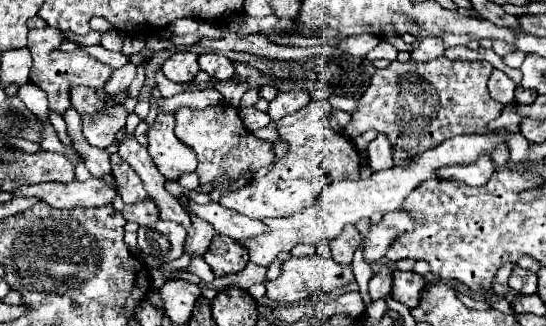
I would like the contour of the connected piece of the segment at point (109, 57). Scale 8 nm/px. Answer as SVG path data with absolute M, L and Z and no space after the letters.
M78 44L78 47L99 61L110 65L113 69L123 67L129 61L121 52L109 51L100 45L85 46Z

